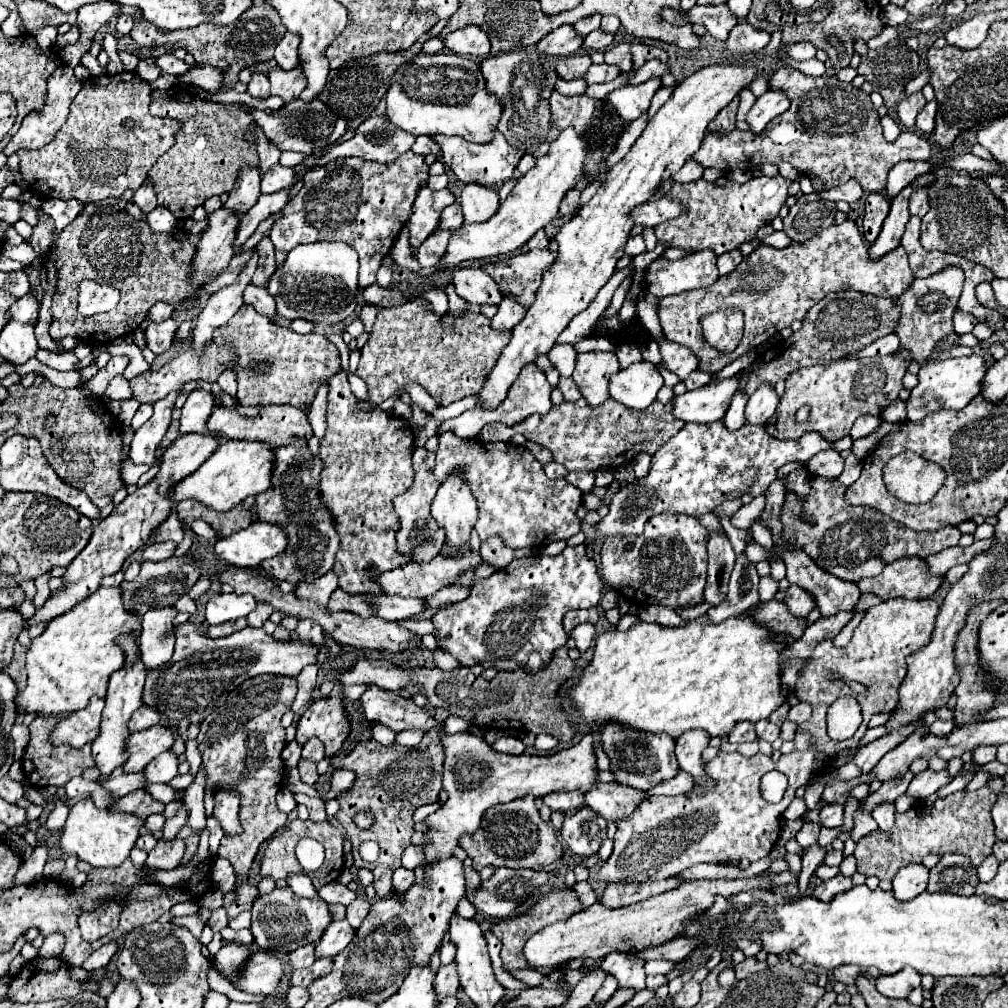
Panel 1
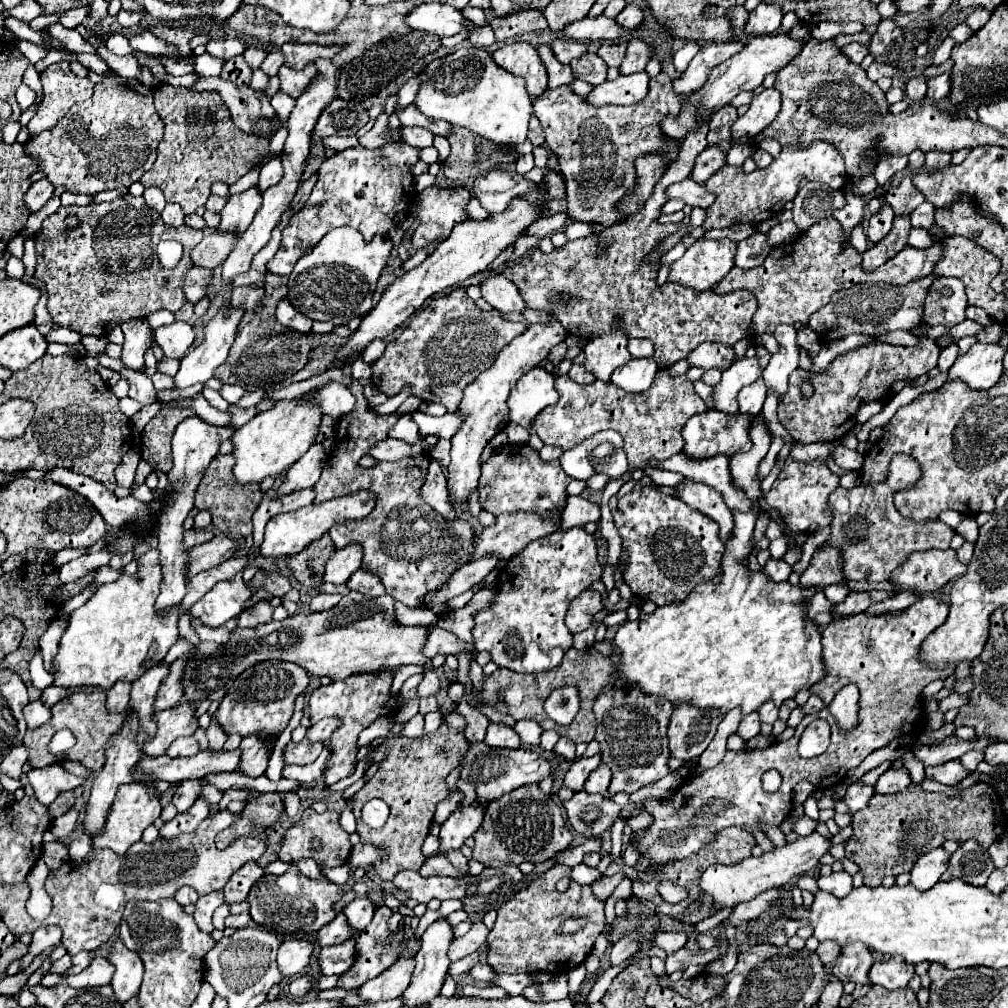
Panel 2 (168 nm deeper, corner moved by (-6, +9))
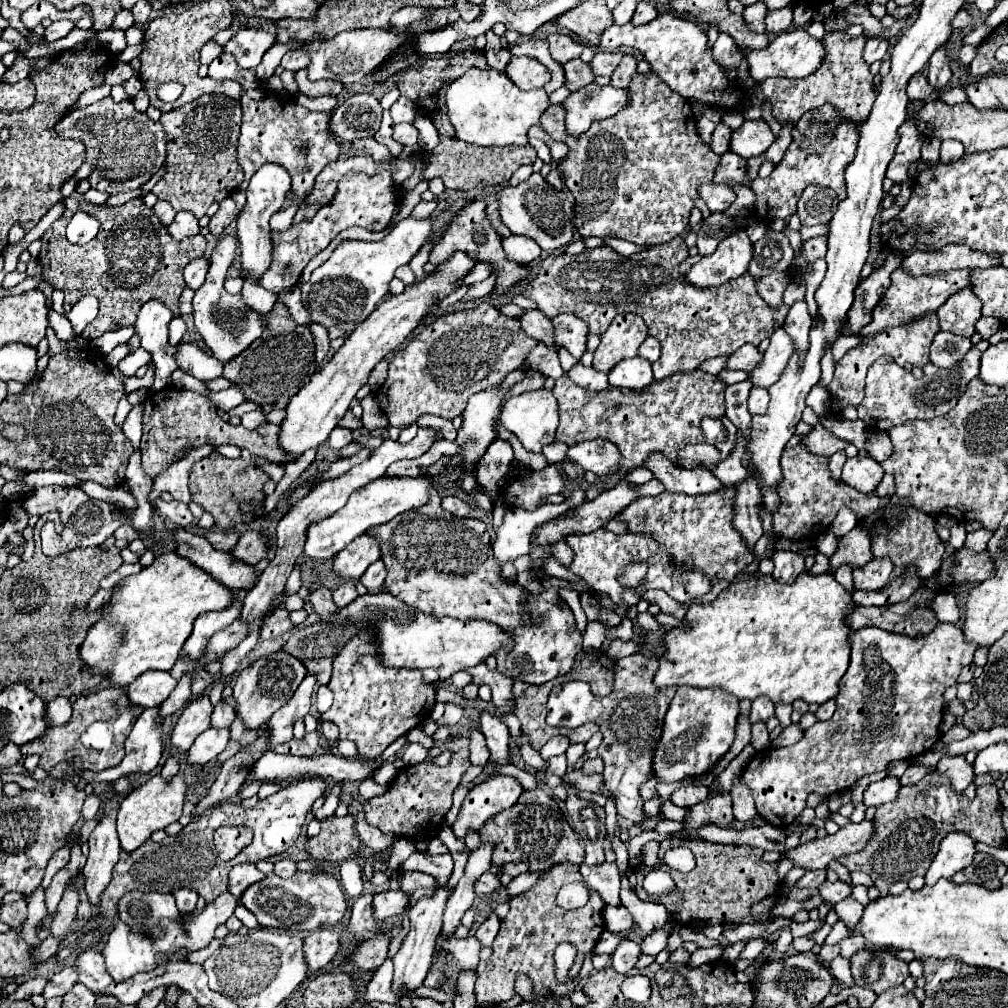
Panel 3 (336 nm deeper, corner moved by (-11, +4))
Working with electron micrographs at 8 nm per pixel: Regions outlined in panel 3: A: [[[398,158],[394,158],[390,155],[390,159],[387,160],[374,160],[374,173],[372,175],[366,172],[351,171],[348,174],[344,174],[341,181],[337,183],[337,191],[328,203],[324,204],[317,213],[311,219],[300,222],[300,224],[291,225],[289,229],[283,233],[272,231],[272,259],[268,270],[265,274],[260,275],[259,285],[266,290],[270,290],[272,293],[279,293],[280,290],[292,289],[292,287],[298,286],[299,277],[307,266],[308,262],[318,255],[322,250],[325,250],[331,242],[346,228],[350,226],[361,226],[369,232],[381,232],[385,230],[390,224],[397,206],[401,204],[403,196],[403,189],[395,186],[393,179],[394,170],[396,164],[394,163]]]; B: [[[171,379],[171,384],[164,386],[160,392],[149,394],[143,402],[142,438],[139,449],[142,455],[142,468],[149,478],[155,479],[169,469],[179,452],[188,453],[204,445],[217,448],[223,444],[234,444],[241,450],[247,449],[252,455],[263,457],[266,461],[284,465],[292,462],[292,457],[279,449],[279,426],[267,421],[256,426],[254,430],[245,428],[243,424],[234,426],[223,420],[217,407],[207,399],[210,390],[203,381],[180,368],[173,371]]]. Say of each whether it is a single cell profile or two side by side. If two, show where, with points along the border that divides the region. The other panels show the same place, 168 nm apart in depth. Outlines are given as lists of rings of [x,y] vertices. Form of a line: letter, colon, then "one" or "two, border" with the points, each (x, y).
A: one
B: two, border (171, 383), (178, 387), (198, 391), (206, 397)

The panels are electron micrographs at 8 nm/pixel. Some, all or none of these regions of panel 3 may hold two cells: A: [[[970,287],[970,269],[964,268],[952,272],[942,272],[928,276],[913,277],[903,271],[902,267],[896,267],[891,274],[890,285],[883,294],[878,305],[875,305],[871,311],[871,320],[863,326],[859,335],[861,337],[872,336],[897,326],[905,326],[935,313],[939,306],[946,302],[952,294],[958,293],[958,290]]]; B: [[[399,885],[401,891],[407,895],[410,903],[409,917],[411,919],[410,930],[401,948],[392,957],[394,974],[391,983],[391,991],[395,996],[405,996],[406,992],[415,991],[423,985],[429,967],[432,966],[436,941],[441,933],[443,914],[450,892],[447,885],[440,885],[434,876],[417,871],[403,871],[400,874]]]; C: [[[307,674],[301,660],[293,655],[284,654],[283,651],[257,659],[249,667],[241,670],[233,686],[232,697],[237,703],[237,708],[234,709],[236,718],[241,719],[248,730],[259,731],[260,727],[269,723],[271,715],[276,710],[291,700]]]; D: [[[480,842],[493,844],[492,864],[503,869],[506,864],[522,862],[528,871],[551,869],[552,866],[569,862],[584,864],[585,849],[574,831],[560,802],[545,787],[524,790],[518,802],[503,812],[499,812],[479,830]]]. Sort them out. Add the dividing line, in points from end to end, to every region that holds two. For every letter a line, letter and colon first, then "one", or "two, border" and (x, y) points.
A: one
B: two, border (437, 882), (433, 893), (421, 897), (411, 907)
C: one
D: one

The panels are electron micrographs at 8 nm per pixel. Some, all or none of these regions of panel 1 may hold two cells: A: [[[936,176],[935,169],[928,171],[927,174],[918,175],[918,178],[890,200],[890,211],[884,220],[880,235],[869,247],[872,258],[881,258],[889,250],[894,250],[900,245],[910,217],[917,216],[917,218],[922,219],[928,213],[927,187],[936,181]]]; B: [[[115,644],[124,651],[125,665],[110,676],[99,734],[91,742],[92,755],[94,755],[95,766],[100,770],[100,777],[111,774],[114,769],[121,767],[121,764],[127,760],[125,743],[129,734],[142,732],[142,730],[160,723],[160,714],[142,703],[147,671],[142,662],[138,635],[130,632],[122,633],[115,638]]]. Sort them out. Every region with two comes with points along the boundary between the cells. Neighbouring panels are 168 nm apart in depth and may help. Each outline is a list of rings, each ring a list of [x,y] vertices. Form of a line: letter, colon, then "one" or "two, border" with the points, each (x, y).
A: two, border (926, 188), (917, 189), (909, 197), (907, 210), (911, 216)
B: two, border (142, 704), (126, 723), (129, 733)

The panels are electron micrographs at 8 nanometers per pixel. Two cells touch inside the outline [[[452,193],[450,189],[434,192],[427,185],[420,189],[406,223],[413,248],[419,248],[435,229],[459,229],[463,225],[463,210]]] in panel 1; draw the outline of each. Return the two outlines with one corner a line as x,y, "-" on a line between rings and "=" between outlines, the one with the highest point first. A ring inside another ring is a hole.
423,185
417,194
410,219
406,223
410,230
410,244
417,249
437,229
441,210
455,202
455,196
450,189
432,191
=
453,202
450,206
446,206
441,210
439,223
437,223
437,229
449,230
459,229
463,225
463,210
459,202

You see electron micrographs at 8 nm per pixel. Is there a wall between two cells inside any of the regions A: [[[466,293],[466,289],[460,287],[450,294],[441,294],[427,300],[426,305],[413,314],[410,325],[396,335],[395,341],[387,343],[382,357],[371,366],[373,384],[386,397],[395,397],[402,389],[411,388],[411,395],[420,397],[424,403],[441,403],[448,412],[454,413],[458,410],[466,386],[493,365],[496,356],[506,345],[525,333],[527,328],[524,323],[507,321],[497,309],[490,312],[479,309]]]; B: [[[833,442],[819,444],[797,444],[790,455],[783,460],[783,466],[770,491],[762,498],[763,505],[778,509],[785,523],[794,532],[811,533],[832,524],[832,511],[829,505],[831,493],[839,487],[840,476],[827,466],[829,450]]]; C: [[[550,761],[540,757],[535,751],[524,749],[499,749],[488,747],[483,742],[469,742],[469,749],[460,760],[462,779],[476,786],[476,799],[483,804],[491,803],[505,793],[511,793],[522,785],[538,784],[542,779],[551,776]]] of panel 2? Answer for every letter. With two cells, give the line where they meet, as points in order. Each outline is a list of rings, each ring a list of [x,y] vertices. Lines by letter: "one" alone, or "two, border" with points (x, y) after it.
A: one
B: two, border (789, 455), (797, 460), (820, 459), (826, 462)
C: one

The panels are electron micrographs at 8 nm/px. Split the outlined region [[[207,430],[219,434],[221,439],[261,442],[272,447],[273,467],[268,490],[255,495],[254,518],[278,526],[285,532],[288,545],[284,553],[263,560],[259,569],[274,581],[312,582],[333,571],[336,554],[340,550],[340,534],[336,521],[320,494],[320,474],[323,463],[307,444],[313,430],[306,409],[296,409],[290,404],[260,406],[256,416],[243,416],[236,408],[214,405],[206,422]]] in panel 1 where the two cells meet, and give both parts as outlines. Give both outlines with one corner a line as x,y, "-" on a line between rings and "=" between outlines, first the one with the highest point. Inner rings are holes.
270,404
260,406
256,416
243,416
236,408
214,405
206,422
207,430
219,434
221,439
245,440
247,442
261,442
270,447
287,446
293,440
309,441
313,430
307,417
306,409
296,409
290,404
=
293,440
287,446
272,447
273,467
268,490
255,495
254,518
278,526
285,532
288,545
284,553
263,560
259,569
274,581
312,582
333,571
336,554
340,550
340,534
336,521
320,494
320,474
323,463
314,455
307,441

